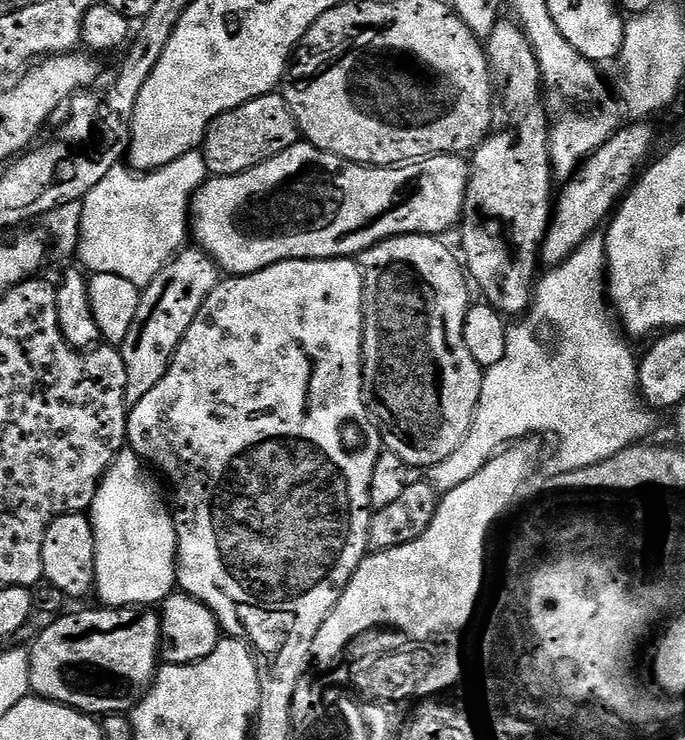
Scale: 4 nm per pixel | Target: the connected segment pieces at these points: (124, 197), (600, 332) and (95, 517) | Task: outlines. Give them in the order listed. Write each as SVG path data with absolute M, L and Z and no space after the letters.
M200 150L182 154L182 158L153 172L133 172L123 163L114 165L110 174L106 174L106 178L102 178L94 190L84 195L84 231L80 233L78 260L85 264L83 267L89 273L118 274L118 278L126 278L126 282L134 282L134 286L142 290L147 288L185 247L184 239L190 236L192 197L209 176L203 151Z
M600 234L587 236L570 258L547 271L534 285L534 299L528 305L528 311L508 329L502 362L485 371L482 394L466 438L449 458L429 469L429 483L439 493L445 494L460 486L478 473L495 453L524 437L535 437L542 432L556 436L560 445L540 466L541 476L551 480L558 474L606 462L606 458L614 458L614 454L647 441L656 428L657 413L638 391L638 356L624 345L625 337L610 311L606 295L605 237Z
M125 450L108 467L100 482L90 519L96 543L94 596L101 605L156 606L177 587L176 523L151 475L137 452Z

